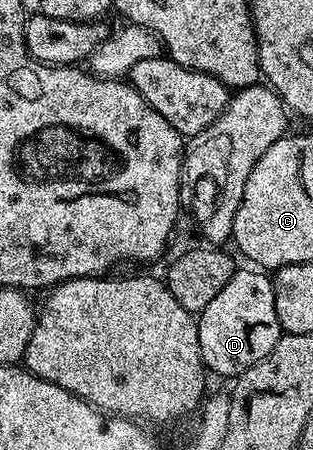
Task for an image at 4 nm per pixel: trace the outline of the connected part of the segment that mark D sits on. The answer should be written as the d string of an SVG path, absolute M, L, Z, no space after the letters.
M244 266L232 275L230 282L222 286L222 291L217 294L198 314L198 346L202 350L205 369L217 372L220 376L235 378L242 375L250 366L262 362L266 354L274 350L280 341L282 329L278 322L278 310L274 306L274 286L272 276L267 271L257 270L252 266Z

